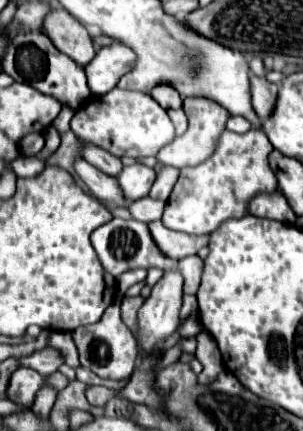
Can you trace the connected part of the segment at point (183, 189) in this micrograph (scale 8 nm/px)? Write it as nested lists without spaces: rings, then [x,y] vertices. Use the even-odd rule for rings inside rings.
[[[252,128],[246,134],[224,130],[216,144],[216,152],[208,160],[180,170],[180,180],[176,182],[172,198],[168,198],[164,208],[164,226],[188,234],[210,234],[224,220],[246,216],[246,206],[252,196],[258,192],[278,190],[276,176],[268,166],[268,154],[272,150],[270,140],[258,128]]]

